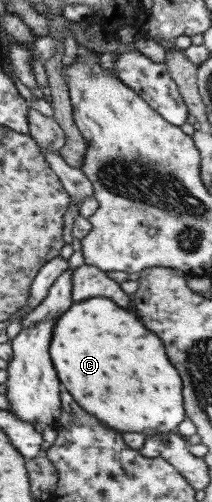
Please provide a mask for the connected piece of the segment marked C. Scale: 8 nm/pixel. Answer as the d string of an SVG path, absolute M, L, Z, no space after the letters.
M105 297L72 302L71 307L53 322L48 354L60 386L65 387L77 406L115 431L151 436L173 431L185 419L181 405L181 381L165 357L163 345L139 323L133 313L117 307Z

